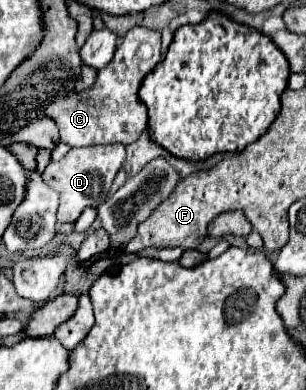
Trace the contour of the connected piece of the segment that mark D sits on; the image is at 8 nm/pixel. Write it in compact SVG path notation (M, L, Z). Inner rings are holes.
M112 144L112 146L88 146L88 148L72 148L70 154L66 154L58 162L50 162L46 170L42 172L42 180L60 194L60 206L58 206L58 222L62 224L74 224L84 208L94 206L98 208L100 202L108 198L110 186L118 170L122 168L126 160L126 146Z

